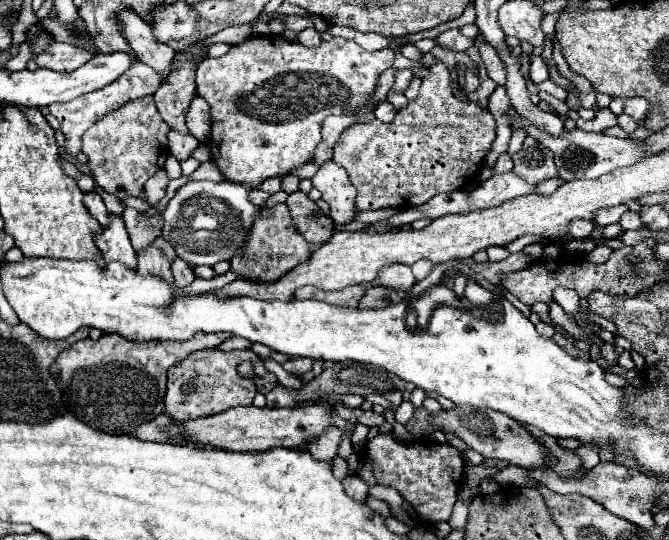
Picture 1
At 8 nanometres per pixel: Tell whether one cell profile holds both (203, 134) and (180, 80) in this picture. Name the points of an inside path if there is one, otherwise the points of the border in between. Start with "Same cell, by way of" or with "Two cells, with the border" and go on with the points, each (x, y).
Two cells, with the border (192, 134), (188, 128), (186, 116), (188, 115), (192, 100), (194, 99), (194, 96), (196, 96)

